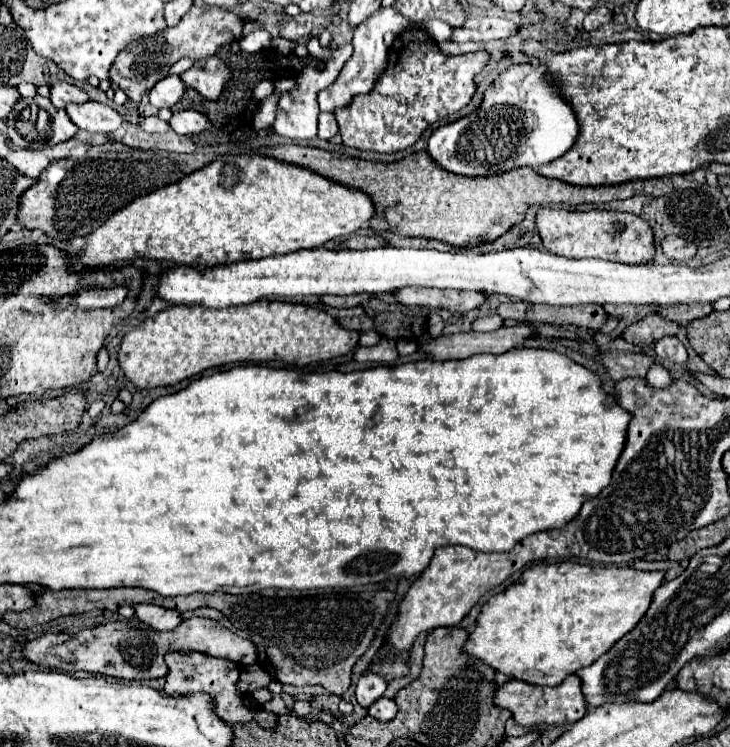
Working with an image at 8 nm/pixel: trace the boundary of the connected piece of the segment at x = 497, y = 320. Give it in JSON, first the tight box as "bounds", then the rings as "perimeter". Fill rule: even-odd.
{"bounds":[471,315,503,331],"perimeter":[[[489,315],[489,317],[479,317],[477,321],[471,323],[473,331],[491,331],[491,329],[499,329],[503,325],[503,319],[499,315]]]}

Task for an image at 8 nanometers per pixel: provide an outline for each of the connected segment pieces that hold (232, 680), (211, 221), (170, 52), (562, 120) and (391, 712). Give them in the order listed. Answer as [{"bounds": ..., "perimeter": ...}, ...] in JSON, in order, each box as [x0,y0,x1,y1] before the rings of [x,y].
[{"bounds":[165,651,279,729],"perimeter":[[[169,651],[165,655],[165,663],[169,667],[169,675],[165,681],[165,693],[167,695],[177,695],[177,693],[209,693],[215,701],[217,701],[217,711],[219,717],[225,719],[229,725],[237,725],[237,723],[249,723],[255,721],[259,723],[259,727],[263,729],[277,729],[279,725],[279,717],[267,709],[249,709],[245,705],[245,693],[241,693],[237,689],[237,681],[239,681],[239,667],[233,661],[227,659],[219,659],[219,657],[211,657],[205,653],[183,653],[183,651]]]},{"bounds":[81,151,375,267],"perimeter":[[[251,151],[249,155],[223,155],[223,161],[219,157],[203,169],[185,175],[181,181],[163,187],[161,193],[139,197],[111,215],[111,219],[107,219],[99,229],[87,235],[87,247],[83,249],[81,263],[85,267],[105,267],[113,261],[151,257],[191,267],[215,267],[243,259],[265,259],[299,249],[321,247],[335,237],[361,229],[373,215],[375,205],[365,191],[345,187],[307,167],[291,165],[269,155],[261,155],[259,151]]]},{"bounds":[109,7,243,101],"perimeter":[[[191,7],[175,27],[167,27],[165,31],[135,39],[131,45],[127,45],[119,53],[119,71],[117,71],[117,67],[113,67],[109,71],[109,79],[113,83],[117,83],[119,89],[123,89],[127,93],[129,99],[141,101],[141,97],[159,79],[163,79],[167,75],[169,67],[175,61],[179,61],[183,57],[195,61],[195,59],[213,55],[217,51],[217,47],[237,41],[241,37],[241,29],[243,29],[243,19],[223,7],[211,7],[211,9]]]},{"bounds":[427,63,579,177],"perimeter":[[[521,63],[521,65],[507,67],[495,79],[495,85],[489,85],[485,89],[483,101],[473,113],[461,117],[455,123],[437,127],[433,135],[429,137],[427,153],[431,153],[431,157],[443,169],[457,173],[457,175],[471,175],[471,177],[497,175],[497,173],[505,173],[523,165],[539,169],[559,159],[561,155],[565,155],[573,147],[577,137],[579,137],[579,121],[575,117],[573,107],[563,99],[561,89],[555,83],[555,79],[539,63]]]},{"bounds":[369,697,397,721],"perimeter":[[[381,697],[377,699],[369,709],[369,715],[373,719],[379,719],[379,721],[391,721],[395,715],[397,715],[397,705],[393,699],[387,699],[387,697]]]}]

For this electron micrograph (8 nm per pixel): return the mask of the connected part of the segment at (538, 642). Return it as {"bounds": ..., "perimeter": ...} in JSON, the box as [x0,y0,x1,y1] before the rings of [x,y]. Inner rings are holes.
{"bounds":[465,561,665,687],"perimeter":[[[571,561],[537,563],[523,571],[521,579],[507,591],[491,597],[477,617],[477,627],[469,635],[465,651],[483,659],[513,679],[535,685],[557,687],[563,679],[581,667],[591,665],[607,653],[623,635],[627,635],[647,613],[653,593],[661,587],[665,571],[637,571],[631,567],[589,567]]]}

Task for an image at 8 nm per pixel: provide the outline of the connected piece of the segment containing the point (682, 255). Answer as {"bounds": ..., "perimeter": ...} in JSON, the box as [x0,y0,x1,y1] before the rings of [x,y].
{"bounds":[661,237,697,263],"perimeter":[[[665,237],[661,241],[661,249],[665,253],[667,259],[671,261],[679,261],[679,263],[685,263],[689,261],[695,253],[697,253],[697,247],[681,237]]]}

